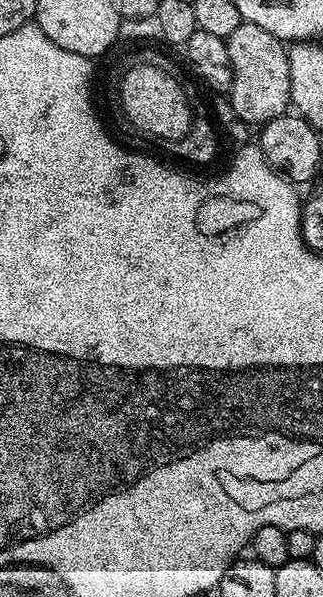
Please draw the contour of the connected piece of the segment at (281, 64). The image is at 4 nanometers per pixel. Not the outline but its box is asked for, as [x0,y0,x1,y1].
[227,20,291,124]

